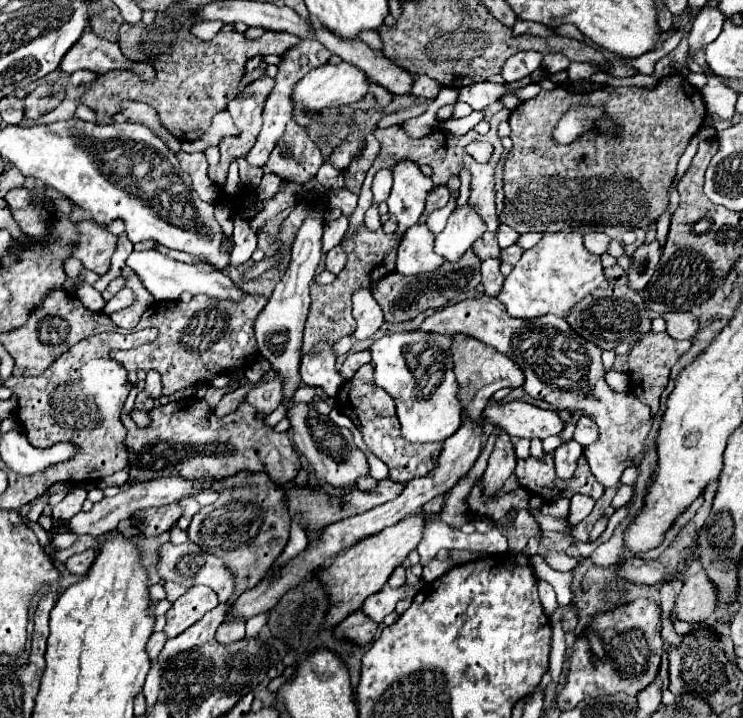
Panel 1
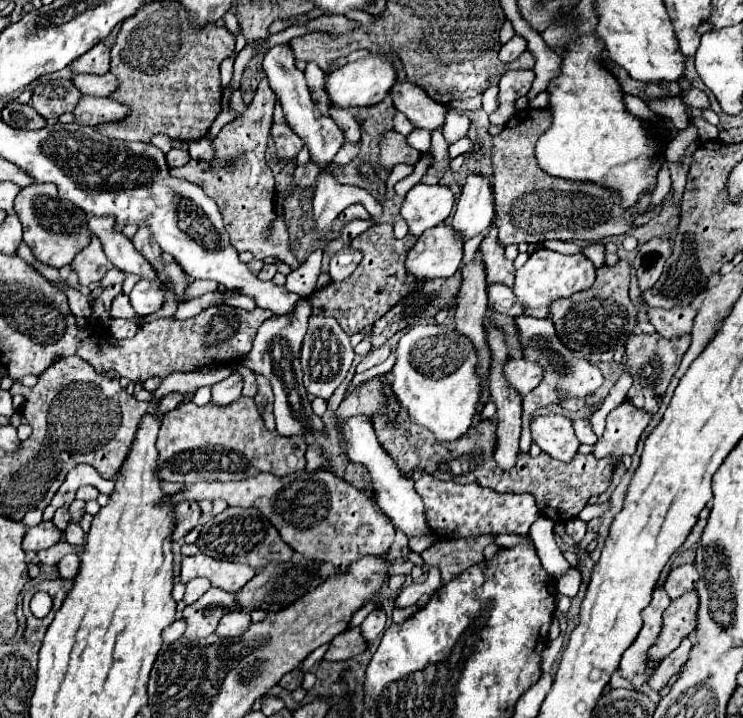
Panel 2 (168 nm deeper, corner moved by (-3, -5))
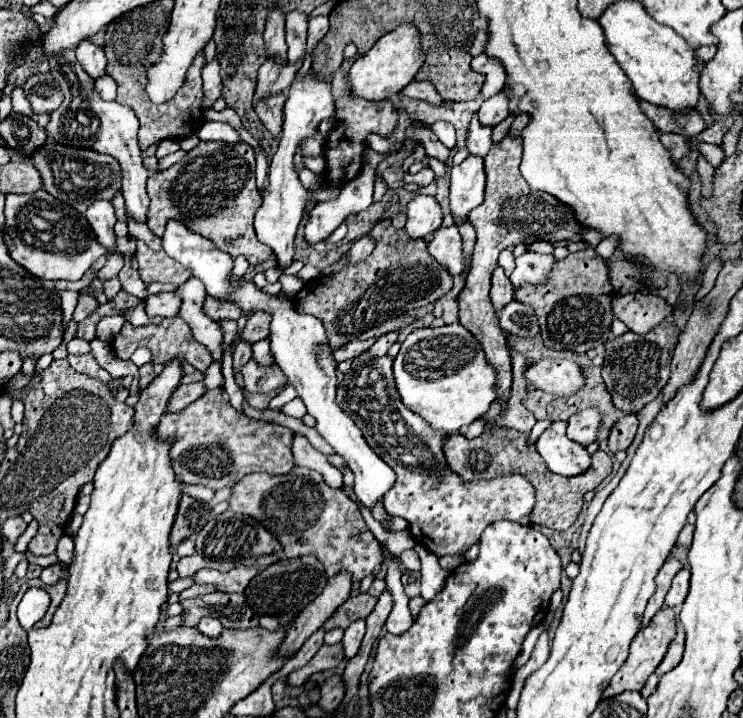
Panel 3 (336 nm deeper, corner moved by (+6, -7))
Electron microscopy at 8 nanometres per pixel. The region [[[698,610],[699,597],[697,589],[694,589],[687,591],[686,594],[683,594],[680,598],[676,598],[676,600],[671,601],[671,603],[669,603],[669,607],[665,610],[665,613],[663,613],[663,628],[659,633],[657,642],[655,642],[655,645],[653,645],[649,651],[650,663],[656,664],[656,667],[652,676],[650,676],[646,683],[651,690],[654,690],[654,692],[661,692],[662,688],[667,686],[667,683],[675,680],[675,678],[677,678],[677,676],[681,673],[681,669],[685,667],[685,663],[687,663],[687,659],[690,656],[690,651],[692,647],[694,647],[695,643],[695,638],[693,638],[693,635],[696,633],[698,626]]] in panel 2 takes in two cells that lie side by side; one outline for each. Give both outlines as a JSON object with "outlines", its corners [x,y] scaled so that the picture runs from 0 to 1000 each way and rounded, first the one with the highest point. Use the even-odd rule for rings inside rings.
{"outlines":[[[[938,820],[927,822],[903,837],[892,854],[892,875],[873,907],[875,923],[886,925],[910,905],[923,887],[933,886],[939,872],[941,831]]],[[[933,886],[923,887],[910,905],[906,905],[903,911],[883,925],[882,935],[869,950],[876,961],[887,965],[894,955],[898,955],[898,951],[911,944],[925,923],[934,896],[935,889]]]]}

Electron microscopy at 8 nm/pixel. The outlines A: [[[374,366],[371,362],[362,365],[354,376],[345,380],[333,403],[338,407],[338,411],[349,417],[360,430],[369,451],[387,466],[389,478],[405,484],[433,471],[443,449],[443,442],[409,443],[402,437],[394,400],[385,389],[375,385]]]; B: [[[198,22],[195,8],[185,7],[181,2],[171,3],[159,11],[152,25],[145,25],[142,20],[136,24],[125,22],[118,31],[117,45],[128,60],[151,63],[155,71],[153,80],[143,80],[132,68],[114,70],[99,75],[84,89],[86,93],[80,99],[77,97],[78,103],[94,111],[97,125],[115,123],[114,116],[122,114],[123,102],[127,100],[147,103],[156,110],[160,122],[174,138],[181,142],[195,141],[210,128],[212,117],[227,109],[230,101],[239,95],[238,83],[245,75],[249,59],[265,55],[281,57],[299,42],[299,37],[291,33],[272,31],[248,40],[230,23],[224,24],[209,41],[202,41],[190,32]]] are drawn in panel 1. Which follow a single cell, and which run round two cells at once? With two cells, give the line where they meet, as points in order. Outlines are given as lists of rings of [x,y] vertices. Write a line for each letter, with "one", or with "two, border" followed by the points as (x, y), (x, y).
A: one
B: one

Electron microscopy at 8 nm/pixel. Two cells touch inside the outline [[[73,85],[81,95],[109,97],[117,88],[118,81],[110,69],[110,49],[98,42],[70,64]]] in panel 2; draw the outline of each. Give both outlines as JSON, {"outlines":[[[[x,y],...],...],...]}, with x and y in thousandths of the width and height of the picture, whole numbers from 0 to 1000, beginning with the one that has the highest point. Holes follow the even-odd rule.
{"outlines":[[[[132,58],[122,70],[98,84],[94,96],[98,104],[141,104],[148,96],[148,68],[140,58]]],[[[148,97],[141,104],[104,103],[97,110],[106,130],[118,134],[147,135],[159,118]]]]}

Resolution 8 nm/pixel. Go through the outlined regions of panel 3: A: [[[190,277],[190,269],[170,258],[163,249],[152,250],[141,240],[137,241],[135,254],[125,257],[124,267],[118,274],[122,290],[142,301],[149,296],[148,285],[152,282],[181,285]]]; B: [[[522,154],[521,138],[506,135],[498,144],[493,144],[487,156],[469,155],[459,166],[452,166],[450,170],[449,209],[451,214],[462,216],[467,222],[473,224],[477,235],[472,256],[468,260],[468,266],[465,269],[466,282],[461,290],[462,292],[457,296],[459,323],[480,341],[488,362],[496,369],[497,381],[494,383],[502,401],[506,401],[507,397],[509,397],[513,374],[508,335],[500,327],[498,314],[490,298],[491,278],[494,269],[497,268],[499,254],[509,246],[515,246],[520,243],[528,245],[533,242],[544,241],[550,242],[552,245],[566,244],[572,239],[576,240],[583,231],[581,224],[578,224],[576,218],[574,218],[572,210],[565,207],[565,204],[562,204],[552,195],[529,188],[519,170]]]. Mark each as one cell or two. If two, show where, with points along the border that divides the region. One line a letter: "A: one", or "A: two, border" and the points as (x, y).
A: two, border (135, 254), (134, 257), (139, 276), (147, 285)
B: two, border (484, 157), (483, 163), (486, 177), (484, 197), (465, 219)

